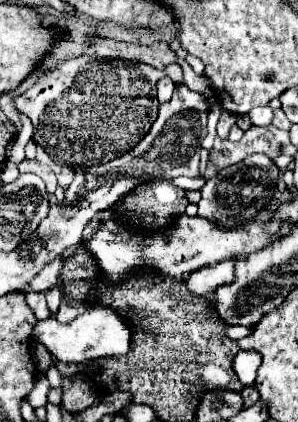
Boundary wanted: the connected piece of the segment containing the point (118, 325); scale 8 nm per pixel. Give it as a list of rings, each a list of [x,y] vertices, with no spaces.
[[[89,307],[67,325],[61,325],[55,317],[39,321],[37,327],[33,329],[33,337],[41,345],[45,345],[57,361],[81,363],[81,361],[89,361],[89,359],[127,353],[133,333],[131,333],[131,327],[127,327],[125,317],[121,317],[115,309],[111,309],[111,307]]]

